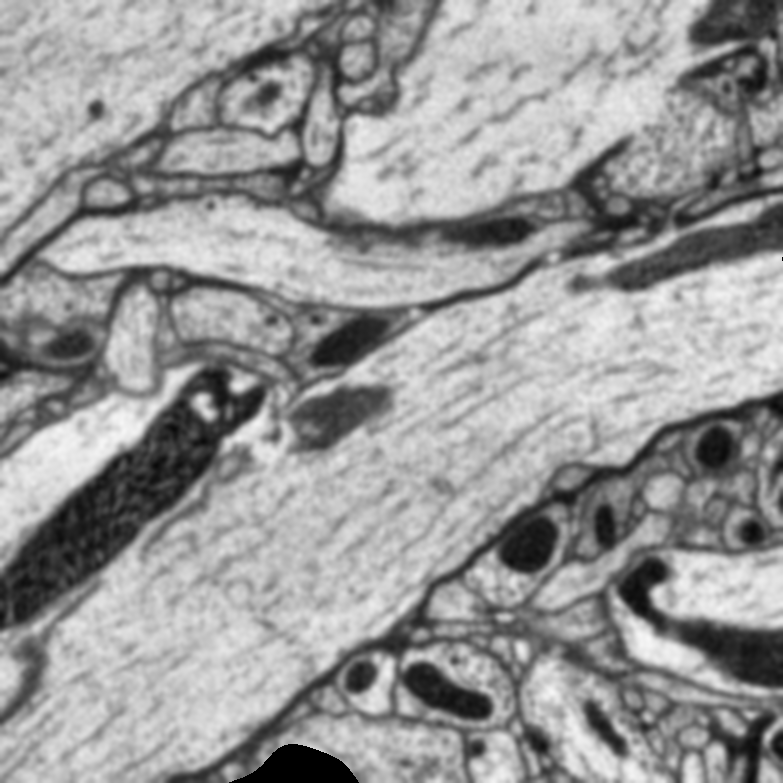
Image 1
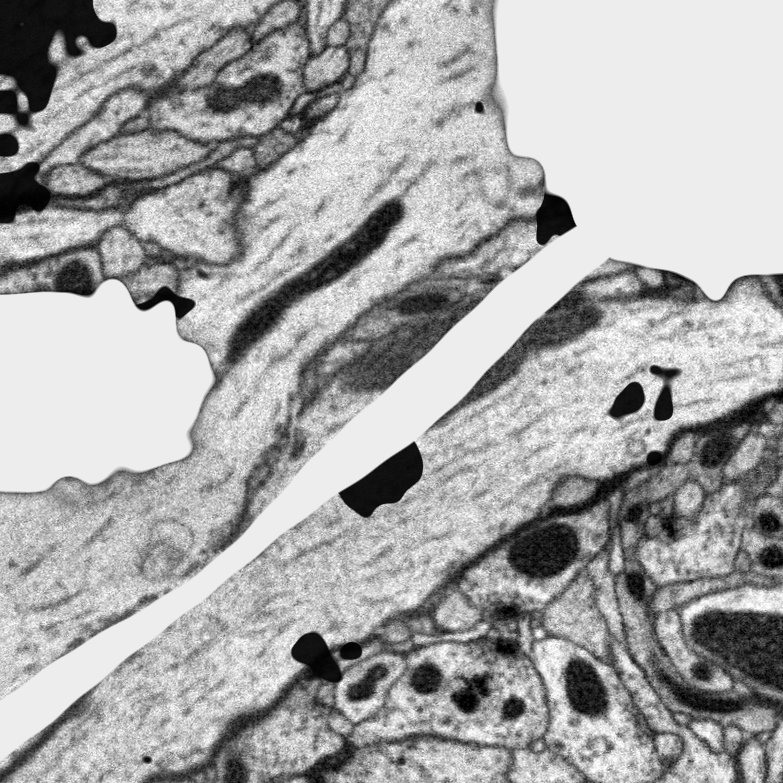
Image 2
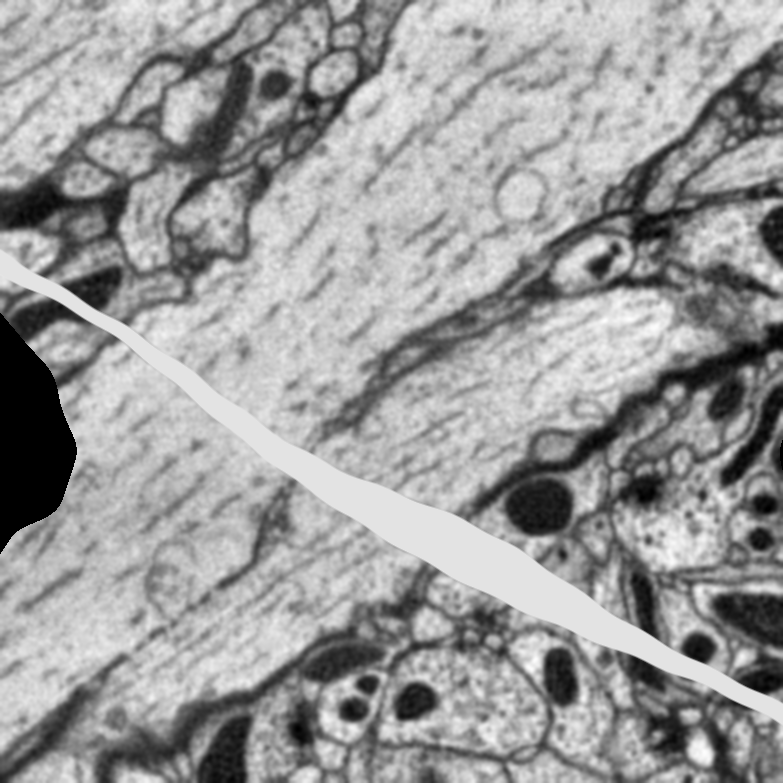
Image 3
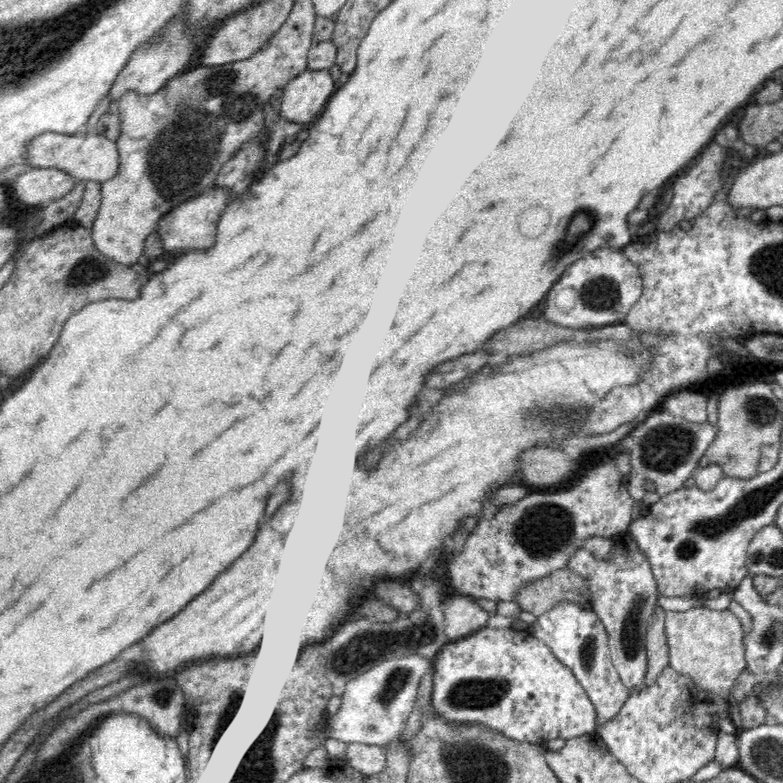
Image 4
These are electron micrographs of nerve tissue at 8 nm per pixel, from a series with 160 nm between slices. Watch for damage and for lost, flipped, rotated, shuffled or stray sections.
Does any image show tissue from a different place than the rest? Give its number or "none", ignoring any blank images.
none

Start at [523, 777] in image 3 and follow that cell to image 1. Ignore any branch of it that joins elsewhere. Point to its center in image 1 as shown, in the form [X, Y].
[495, 761]

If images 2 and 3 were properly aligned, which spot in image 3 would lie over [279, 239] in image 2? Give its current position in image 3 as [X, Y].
[307, 241]

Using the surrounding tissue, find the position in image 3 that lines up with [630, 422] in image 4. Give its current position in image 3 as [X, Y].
[616, 396]

